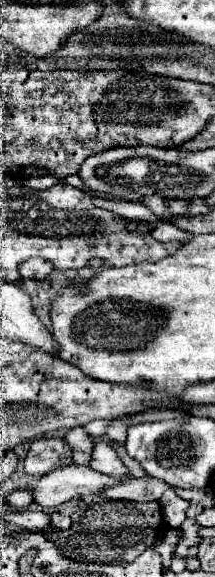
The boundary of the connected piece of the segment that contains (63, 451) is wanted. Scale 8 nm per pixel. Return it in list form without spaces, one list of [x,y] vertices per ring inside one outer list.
[[[61,437],[35,439],[25,457],[25,473],[31,477],[43,477],[57,467],[71,465],[71,447]]]

